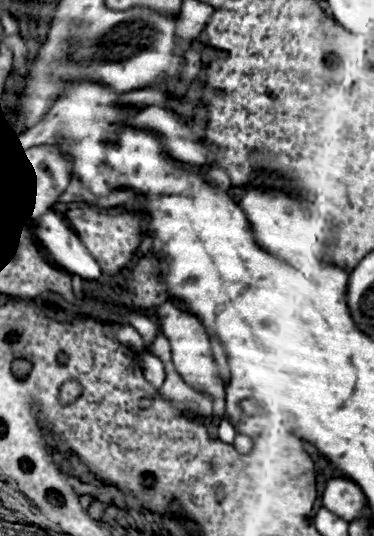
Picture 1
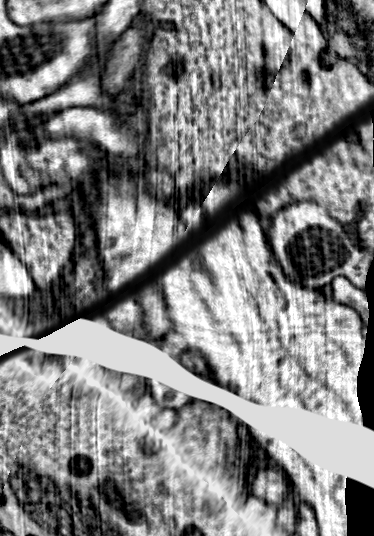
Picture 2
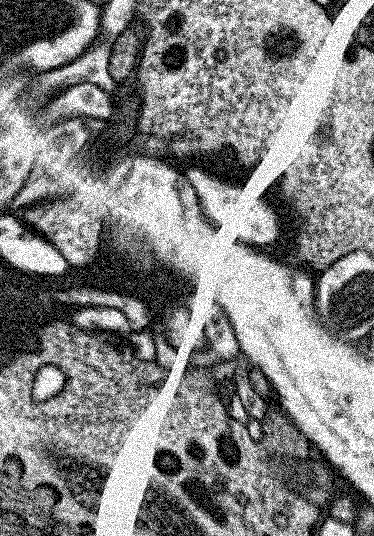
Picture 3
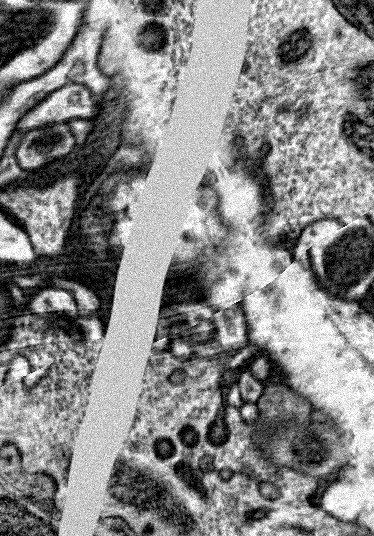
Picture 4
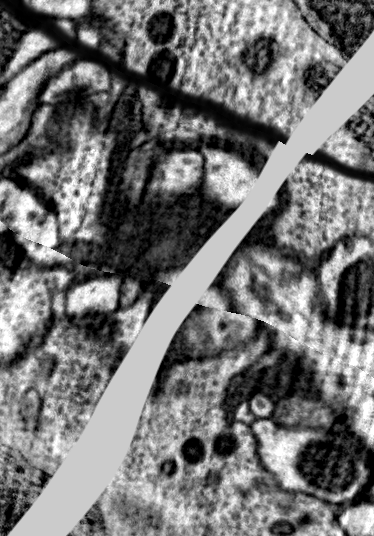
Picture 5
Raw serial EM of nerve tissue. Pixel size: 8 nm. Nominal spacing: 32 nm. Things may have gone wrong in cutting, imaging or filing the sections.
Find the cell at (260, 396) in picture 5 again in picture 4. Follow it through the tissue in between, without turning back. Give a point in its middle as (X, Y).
(252, 390)

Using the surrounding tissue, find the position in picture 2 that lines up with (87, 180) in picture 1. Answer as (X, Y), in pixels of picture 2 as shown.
(9, 185)

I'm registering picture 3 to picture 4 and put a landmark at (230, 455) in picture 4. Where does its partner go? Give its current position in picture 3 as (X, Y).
(245, 479)

